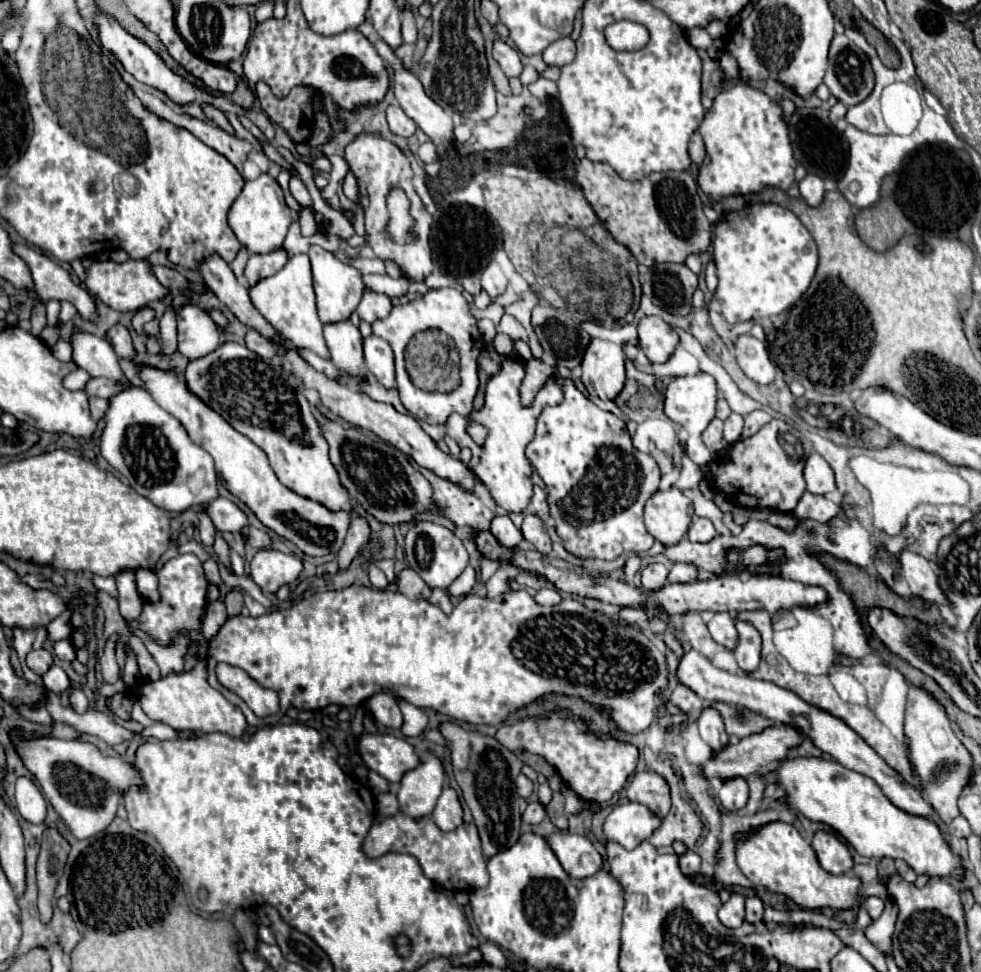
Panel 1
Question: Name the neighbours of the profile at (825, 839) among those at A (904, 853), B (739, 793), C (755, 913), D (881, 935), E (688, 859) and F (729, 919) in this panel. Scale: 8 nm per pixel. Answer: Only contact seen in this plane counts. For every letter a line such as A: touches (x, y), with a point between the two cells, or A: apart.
A: touches (843, 840)
B: apart
C: apart
D: apart
E: apart
F: apart

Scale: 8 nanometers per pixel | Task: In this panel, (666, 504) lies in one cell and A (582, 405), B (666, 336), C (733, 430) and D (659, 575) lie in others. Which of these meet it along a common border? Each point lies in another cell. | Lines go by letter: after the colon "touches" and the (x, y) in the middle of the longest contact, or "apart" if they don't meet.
A: touches (643, 517)
B: apart
C: apart
D: apart

